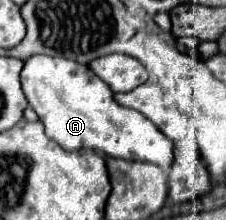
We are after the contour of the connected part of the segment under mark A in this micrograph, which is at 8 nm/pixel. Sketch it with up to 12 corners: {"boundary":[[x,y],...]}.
{"boundary":[[35,55],[21,85],[67,151],[171,167],[173,141],[87,65]]}

